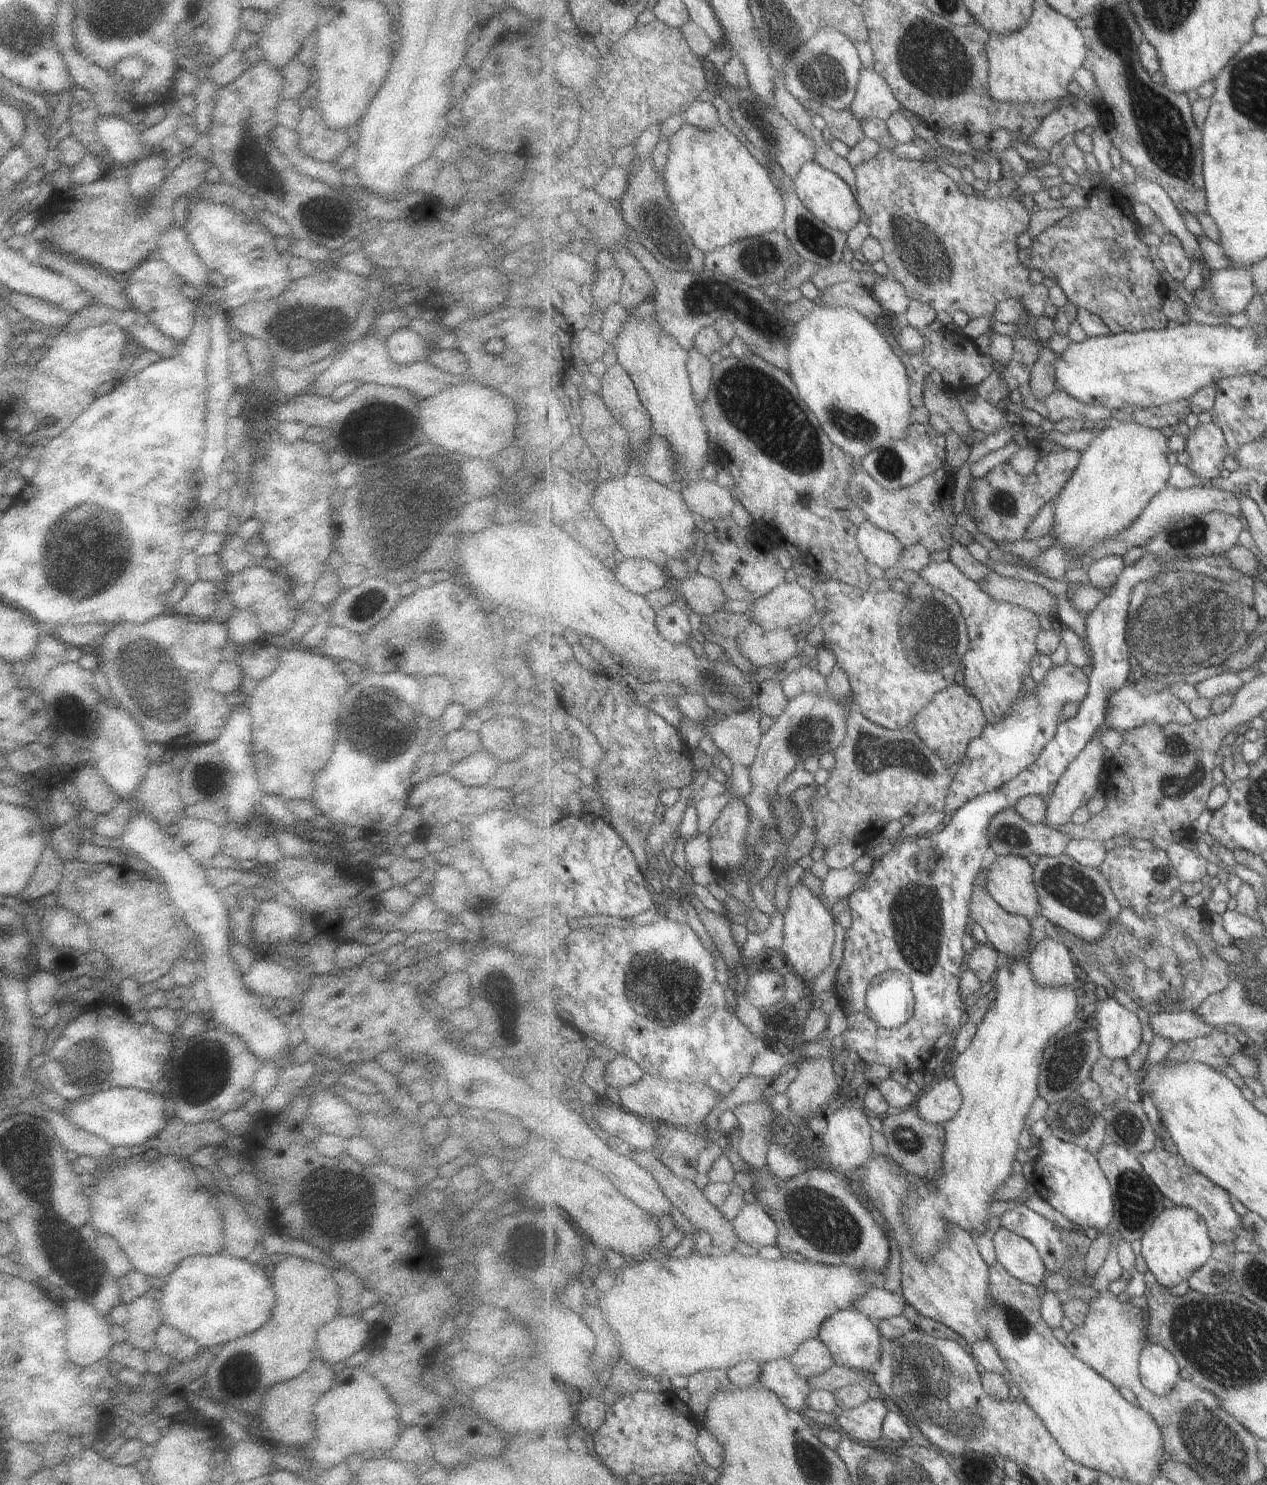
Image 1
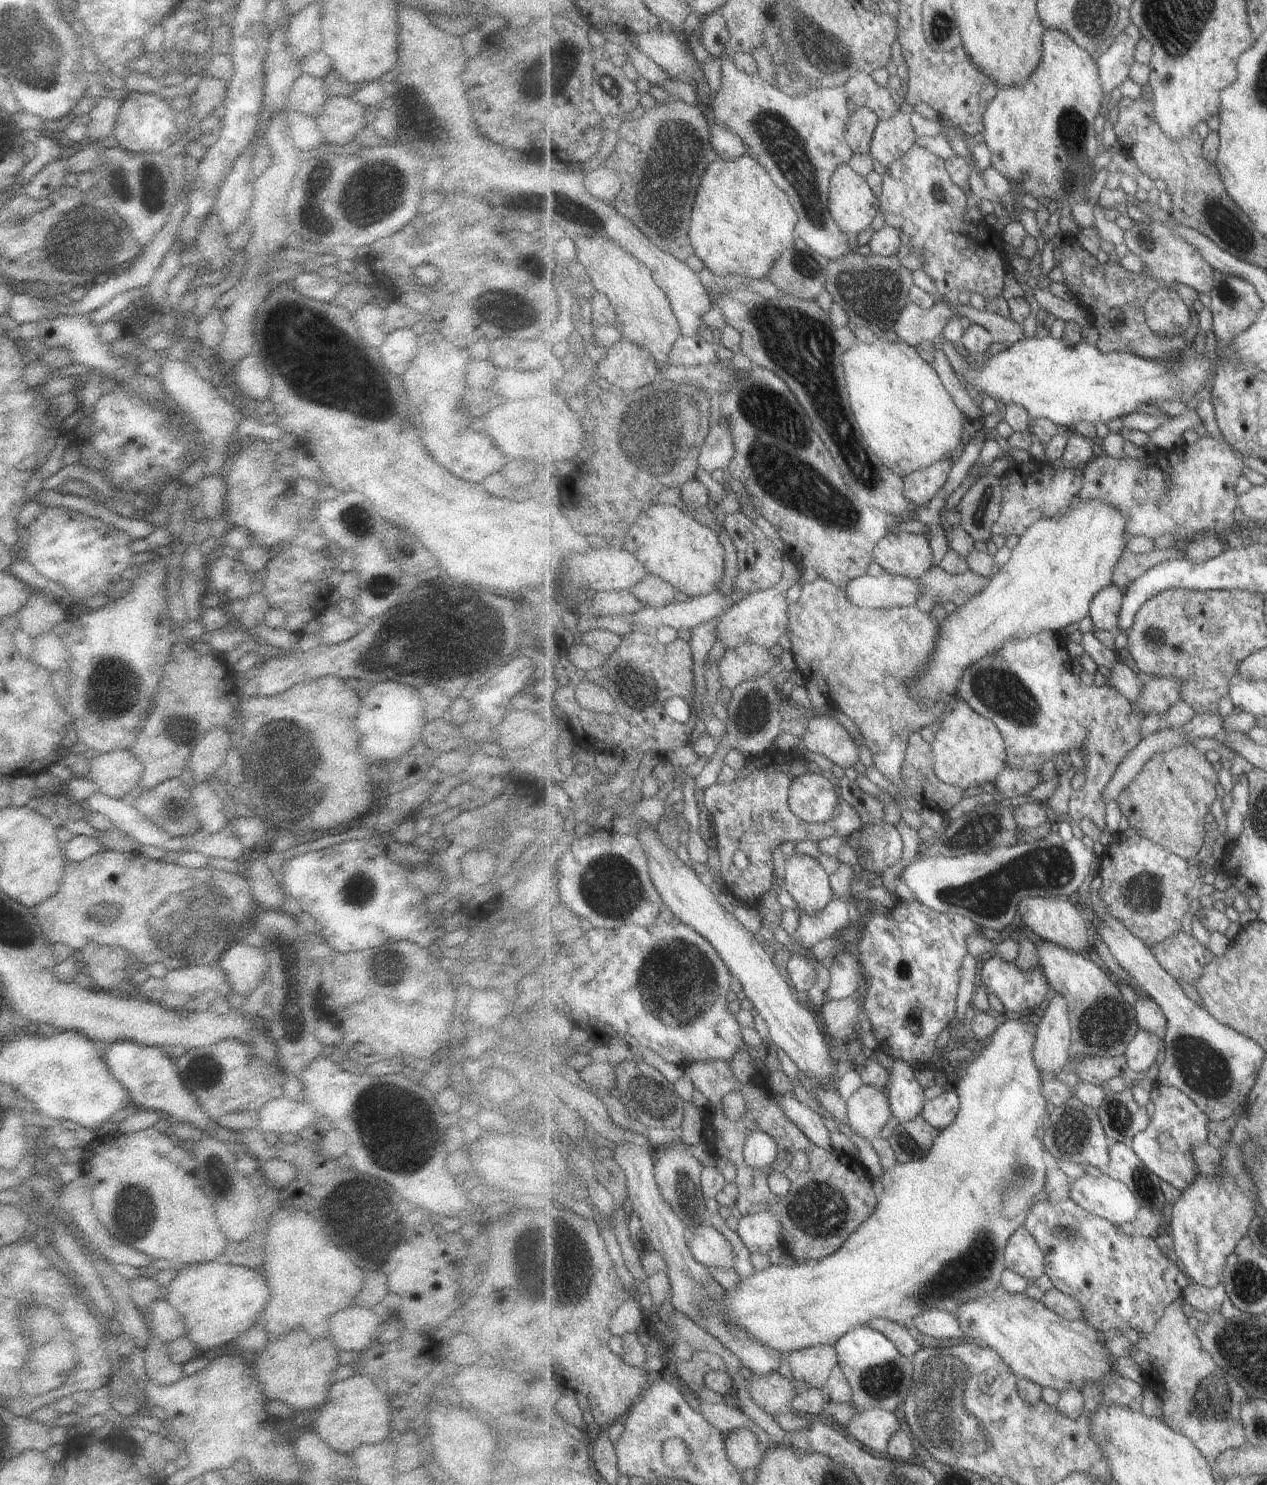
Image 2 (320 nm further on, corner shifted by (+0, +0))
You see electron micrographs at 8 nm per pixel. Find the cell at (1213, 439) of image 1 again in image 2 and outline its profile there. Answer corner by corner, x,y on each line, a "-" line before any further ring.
1201,437
1193,445
1184,444
1167,452
1166,450
1148,450
1141,458
1125,457
1119,460
1098,453
1095,458
1083,466
1084,483
1077,498
1081,501
1101,499
1117,507
1126,517
1126,540
1133,536
1143,535
1152,541
1163,535
1169,535
1179,541
1191,541
1197,533
1213,532
1219,538
1238,529
1233,517
1238,506
1238,495
1235,492
1239,476
1249,469
1225,442
1212,437

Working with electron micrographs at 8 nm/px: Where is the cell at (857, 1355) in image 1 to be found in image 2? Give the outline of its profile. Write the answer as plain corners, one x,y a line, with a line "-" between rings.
867,1325
854,1328
851,1332
842,1336
834,1347
838,1352
838,1364
843,1369
852,1388
852,1402
859,1411
870,1408
880,1408
893,1412
903,1404
913,1384
914,1364
912,1358
907,1358
899,1352
896,1344
887,1338
882,1332
872,1329

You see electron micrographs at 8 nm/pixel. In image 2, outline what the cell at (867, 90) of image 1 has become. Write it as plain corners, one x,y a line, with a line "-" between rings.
901,111
890,119
880,120
870,153
878,164
886,167
907,155
916,146
918,137
911,126
911,113

